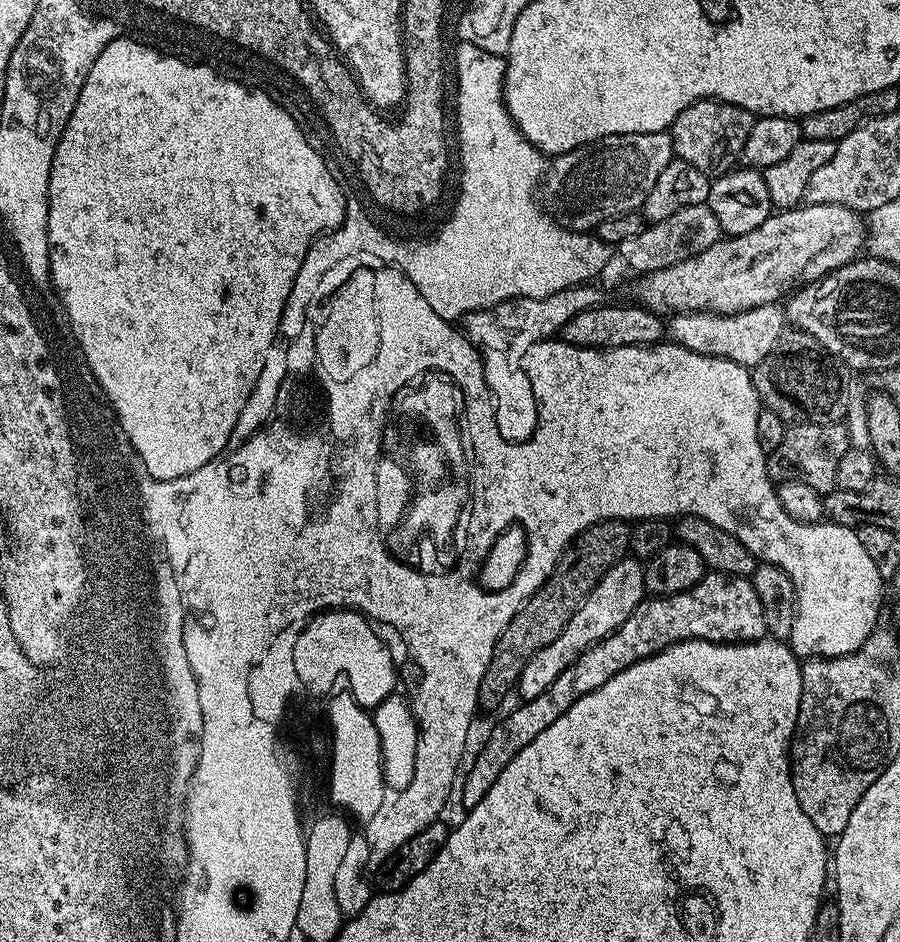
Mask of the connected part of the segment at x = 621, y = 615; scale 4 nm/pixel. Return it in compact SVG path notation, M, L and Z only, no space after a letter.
M631 554L625 555L624 559L618 561L610 570L606 570L606 574L600 579L598 586L594 586L594 590L590 590L590 594L584 599L582 606L578 606L574 618L570 618L570 622L566 622L566 630L562 630L562 634L558 634L558 638L554 638L554 642L550 642L550 646L542 646L538 650L538 654L534 654L534 658L530 658L530 662L526 662L515 686L518 696L520 692L519 699L525 701L530 698L538 698L538 694L543 694L558 679L558 674L562 674L562 670L566 670L566 666L574 666L574 662L578 662L578 658L583 652L590 650L598 641L607 638L614 630L618 630L618 626L622 626L622 622L626 622L626 618L630 618L630 614L634 614L636 607L645 598L644 564Z

